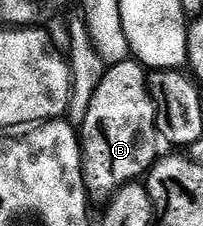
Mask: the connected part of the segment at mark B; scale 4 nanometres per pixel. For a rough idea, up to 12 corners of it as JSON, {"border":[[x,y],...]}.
{"border":[[146,66],[105,70],[82,124],[85,168],[113,191],[160,138]]}

